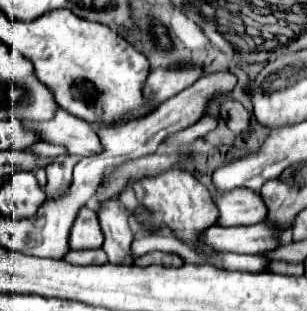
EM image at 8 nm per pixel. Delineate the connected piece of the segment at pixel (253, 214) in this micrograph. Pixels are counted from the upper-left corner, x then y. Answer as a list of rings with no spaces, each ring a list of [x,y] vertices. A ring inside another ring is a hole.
[[[248,188],[216,194],[214,202],[220,212],[220,226],[250,226],[264,222],[268,216],[260,192],[248,192]]]

